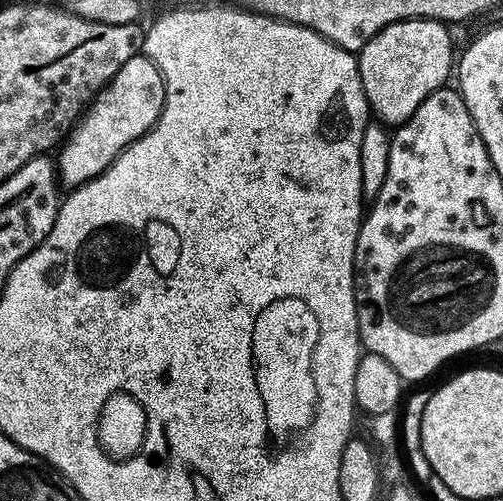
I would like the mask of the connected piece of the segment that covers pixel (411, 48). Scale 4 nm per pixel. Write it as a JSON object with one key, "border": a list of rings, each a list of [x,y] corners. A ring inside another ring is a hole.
{"border":[[[412,18],[399,20],[395,24],[387,24],[383,32],[371,36],[367,44],[357,54],[357,67],[363,84],[363,92],[369,101],[372,117],[378,122],[384,122],[390,128],[401,126],[431,96],[431,92],[442,89],[445,82],[455,70],[455,50],[453,54],[453,38],[449,35],[450,27],[434,18]]]}

